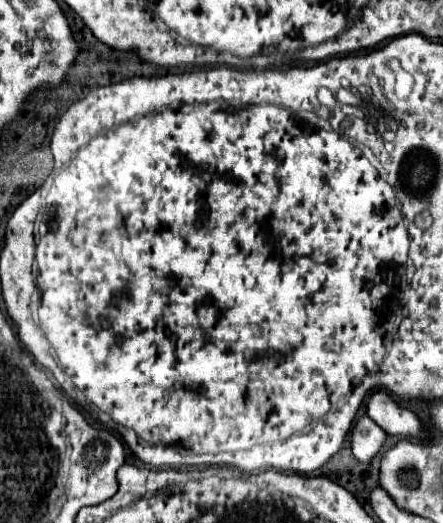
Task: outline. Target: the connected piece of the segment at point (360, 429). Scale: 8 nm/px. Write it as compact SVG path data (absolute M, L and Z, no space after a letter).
M363 415L351 431L351 447L355 459L361 463L371 463L373 457L383 449L385 439L387 433L367 415Z

